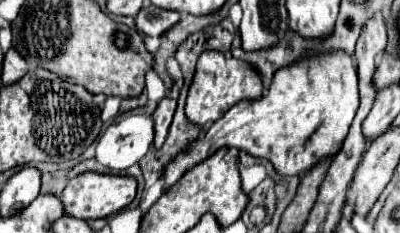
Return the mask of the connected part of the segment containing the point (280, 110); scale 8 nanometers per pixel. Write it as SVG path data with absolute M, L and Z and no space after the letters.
M333 52L327 56L307 58L289 68L283 68L273 78L271 88L259 100L243 100L235 104L221 120L189 144L189 150L167 164L163 178L167 188L175 184L189 166L209 158L219 148L239 148L251 156L269 160L281 176L303 176L311 172L325 156L335 156L349 132L359 106L357 66L353 56Z

